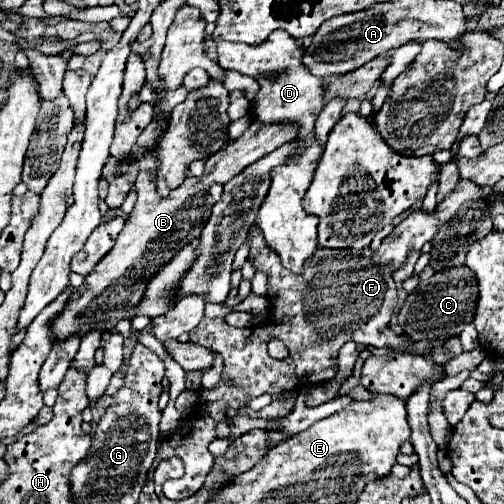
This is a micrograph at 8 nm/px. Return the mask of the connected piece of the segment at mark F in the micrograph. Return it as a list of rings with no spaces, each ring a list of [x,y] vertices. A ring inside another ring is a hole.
[[[459,179],[455,183],[455,189],[447,197],[443,197],[433,211],[425,213],[425,209],[417,209],[409,213],[399,225],[395,225],[395,229],[383,239],[379,249],[365,247],[357,251],[317,247],[315,253],[305,261],[303,273],[299,275],[283,269],[279,255],[263,241],[263,233],[259,233],[259,227],[251,227],[247,233],[247,243],[251,247],[247,261],[257,273],[267,273],[267,297],[271,303],[271,317],[267,325],[237,329],[227,325],[225,319],[203,319],[205,298],[192,294],[183,297],[183,301],[177,301],[175,307],[165,315],[153,319],[153,335],[159,341],[179,337],[181,333],[189,333],[195,325],[199,325],[193,331],[193,341],[225,357],[225,371],[219,385],[213,389],[199,389],[201,393],[195,411],[205,415],[187,417],[173,435],[165,437],[159,443],[153,467],[161,459],[177,455],[183,459],[185,467],[195,469],[195,489],[199,489],[213,465],[213,455],[209,453],[207,445],[217,437],[217,423],[229,423],[245,403],[265,393],[269,393],[273,401],[277,401],[281,395],[303,387],[305,379],[311,385],[333,379],[335,371],[331,369],[331,361],[337,359],[337,351],[347,341],[359,341],[361,345],[373,347],[393,347],[397,351],[403,351],[407,345],[411,345],[411,341],[403,341],[389,329],[389,319],[397,303],[397,289],[391,275],[407,261],[407,255],[413,249],[419,249],[427,241],[431,241],[439,227],[447,223],[461,209],[463,203],[477,201],[481,197],[483,191],[477,183],[469,179]],[[271,339],[281,339],[287,345],[289,355],[285,359],[279,361],[269,357],[267,343]]]

